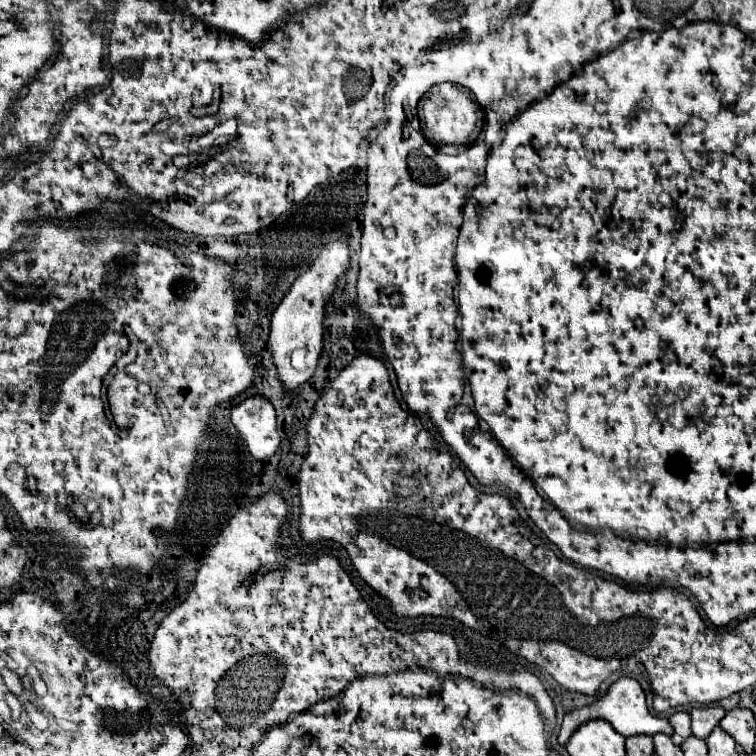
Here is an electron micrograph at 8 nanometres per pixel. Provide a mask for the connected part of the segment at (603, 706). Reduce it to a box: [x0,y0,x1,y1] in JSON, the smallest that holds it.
[559,678,673,746]

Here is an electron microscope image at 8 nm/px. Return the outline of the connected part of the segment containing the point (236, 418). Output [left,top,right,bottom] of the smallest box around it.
[231,396,279,460]

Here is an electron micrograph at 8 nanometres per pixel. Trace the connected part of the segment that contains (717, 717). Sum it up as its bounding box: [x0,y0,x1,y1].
[691,706,725,738]

